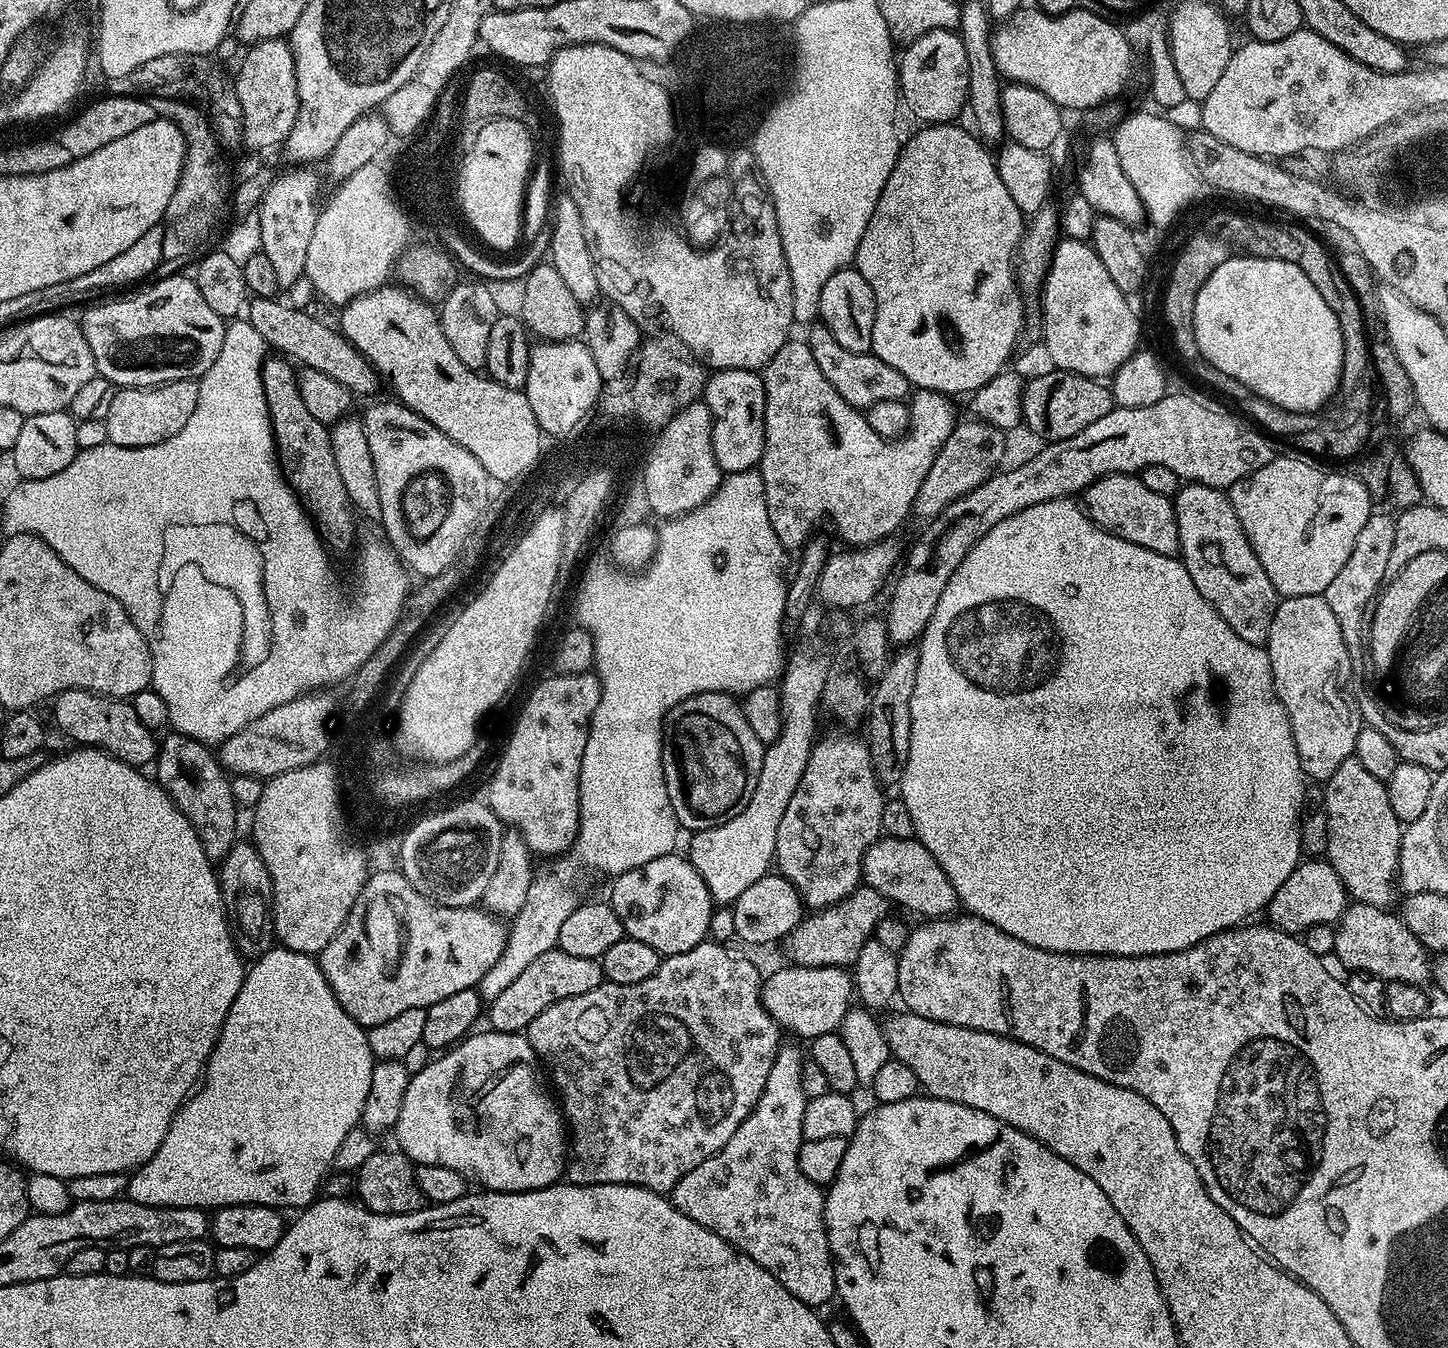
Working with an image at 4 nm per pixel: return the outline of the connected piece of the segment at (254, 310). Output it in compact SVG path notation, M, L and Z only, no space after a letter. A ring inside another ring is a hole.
M258 296L247 305L246 319L254 326L254 330L258 330L258 334L262 334L269 349L277 348L280 351L277 353L283 354L297 365L322 370L322 374L334 378L334 382L342 382L342 386L346 386L353 397L372 396L379 390L380 384L382 388L382 377L376 367L333 325L331 328L330 325L323 324L318 317L283 304L280 298Z

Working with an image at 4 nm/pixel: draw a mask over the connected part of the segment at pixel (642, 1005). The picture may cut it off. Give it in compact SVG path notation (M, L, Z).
M705 942L705 943L703 943L703 944L699 944L699 945L698 945L698 946L694 946L694 947L693 947L693 948L691 948L691 949L690 949L690 950L686 950L686 951L685 951L685 952L683 952L683 953L682 953L682 954L674 954L674 955L673 955L673 956L666 956L666 957L663 957L663 959L661 959L661 962L660 962L660 965L659 965L659 966L658 966L658 970L654 970L654 974L650 974L650 978L646 978L646 982L634 982L634 983L633 983L633 984L609 984L609 983L607 983L607 982L605 982L605 983L602 983L602 984L599 984L599 986L598 986L598 987L597 987L597 988L595 988L595 989L594 989L594 990L590 990L590 991L588 991L588 992L587 992L587 994L578 994L578 995L577 995L577 996L575 996L575 997L574 997L574 998L562 998L562 1002L554 1002L554 1003L553 1003L553 1004L552 1004L552 1005L550 1005L550 1006L549 1006L549 1007L548 1007L548 1008L547 1008L547 1009L546 1009L546 1010L542 1010L542 1014L538 1014L538 1018L534 1018L534 1022L530 1022L530 1026L529 1026L529 1027L528 1027L528 1028L527 1028L527 1030L526 1030L526 1035L527 1035L527 1037L528 1037L528 1041L529 1041L529 1042L530 1042L530 1046L531 1046L531 1047L532 1047L532 1049L533 1049L533 1050L534 1050L534 1051L536 1051L536 1059L537 1059L537 1060L539 1060L539 1061L540 1061L540 1063L541 1063L541 1065L543 1065L543 1067L544 1067L544 1068L545 1068L545 1069L546 1069L546 1072L547 1072L547 1075L548 1075L548 1076L549 1076L549 1077L550 1077L550 1080L551 1080L551 1076L550 1076L550 1075L552 1075L552 1080L553 1080L553 1081L552 1081L552 1080L551 1080L551 1083L552 1083L552 1084L553 1084L553 1085L554 1085L554 1088L555 1088L555 1084L554 1084L554 1083L556 1083L556 1088L557 1088L557 1090L558 1090L558 1091L560 1091L560 1100L559 1100L559 1096L558 1096L558 1104L559 1104L559 1107L560 1107L560 1108L561 1108L561 1109L562 1109L562 1112L563 1112L563 1115L564 1115L564 1116L565 1116L565 1117L566 1117L566 1120L567 1120L567 1123L568 1123L568 1124L569 1124L569 1125L570 1125L570 1159L569 1159L569 1160L568 1160L568 1161L567 1161L567 1164L566 1164L566 1180L567 1180L567 1183L570 1183L570 1184L633 1184L633 1185L634 1185L634 1186L642 1186L642 1187L643 1187L643 1188L649 1188L649 1189L650 1189L650 1190L654 1190L654 1191L655 1191L655 1192L658 1192L658 1193L661 1193L661 1194L668 1194L668 1193L671 1193L671 1190L672 1190L672 1187L673 1187L673 1186L675 1186L675 1184L676 1184L676 1183L678 1183L678 1181L679 1181L679 1180L681 1180L681 1178L683 1178L683 1177L684 1177L684 1176L685 1176L685 1175L686 1175L686 1174L690 1174L690 1170L694 1170L694 1166L702 1166L702 1162L706 1162L706 1158L710 1158L710 1157L711 1157L711 1156L713 1156L713 1154L714 1154L714 1153L716 1153L716 1152L717 1152L717 1151L718 1151L718 1150L722 1150L722 1146L726 1146L726 1142L730 1142L730 1137L731 1137L731 1136L732 1136L732 1135L733 1135L733 1134L734 1134L734 1130L738 1130L738 1126L742 1126L742 1122L743 1122L743 1121L744 1121L744 1120L745 1120L745 1118L746 1118L746 1117L747 1117L747 1116L748 1116L748 1115L750 1115L750 1114L751 1114L751 1113L752 1113L752 1111L753 1111L753 1110L754 1110L754 1106L755 1106L755 1105L756 1105L756 1103L757 1103L757 1102L758 1102L758 1098L759 1098L759 1097L760 1097L760 1095L761 1095L761 1094L762 1094L762 1090L763 1090L763 1089L764 1089L764 1087L765 1087L765 1086L766 1086L766 1078L770 1078L770 1066L774 1066L774 1058L775 1058L775 1057L776 1057L776 1055L777 1055L777 1054L778 1054L778 1050L779 1050L779 1049L780 1049L780 1048L781 1048L781 1047L782 1047L782 1040L780 1040L780 1036L781 1036L781 1037L782 1037L782 1029L781 1029L781 1027L780 1027L780 1025L779 1025L779 1024L777 1024L777 1022L776 1022L776 1019L775 1019L775 1018L773 1018L773 1016L772 1016L772 1015L770 1015L770 1014L769 1014L769 1012L767 1012L767 1010L766 1010L766 1009L765 1009L765 1008L764 1008L764 1003L763 1003L763 1002L762 1002L762 998L761 998L761 997L760 997L760 990L761 990L761 987L762 987L762 975L761 975L761 976L760 976L760 972L759 972L759 970L758 970L758 969L756 969L756 964L755 964L755 962L754 962L754 961L752 961L752 960L747 960L747 958L746 958L746 957L744 957L744 956L735 956L735 954L734 954L734 953L732 953L732 952L731 952L731 950L730 950L730 949L728 949L728 948L723 948L723 946L722 946L722 945L720 945L720 944L712 944L712 943L713 943L713 942Z

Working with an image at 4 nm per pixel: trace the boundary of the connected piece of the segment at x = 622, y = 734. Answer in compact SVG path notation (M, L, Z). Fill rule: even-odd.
M759 471L730 472L721 479L718 490L702 506L684 516L673 516L663 521L656 533L656 553L652 561L639 574L625 574L619 567L608 564L592 564L580 580L580 593L576 596L576 616L579 627L586 628L594 642L595 671L601 682L600 701L588 725L588 741L582 758L580 771L580 833L576 836L572 849L576 856L652 856L662 858L673 851L676 835L682 832L676 821L676 811L664 789L664 769L666 767L666 741L664 721L668 711L681 704L686 698L703 692L726 692L747 694L767 684L775 685L781 679L786 665L784 652L784 607L788 593L789 577L784 576L784 556L786 549L778 542L774 526L770 526L770 514L766 510L764 483Z

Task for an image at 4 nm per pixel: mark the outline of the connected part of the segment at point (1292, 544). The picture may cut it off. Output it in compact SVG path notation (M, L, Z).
M1273 455L1266 466L1254 470L1254 474L1234 482L1227 489L1234 514L1238 514L1238 522L1242 522L1242 530L1246 530L1254 554L1258 554L1258 562L1262 562L1262 570L1266 570L1277 593L1284 598L1321 595L1338 570L1342 570L1346 558L1350 558L1350 550L1354 550L1354 542L1362 526L1366 526L1366 518L1370 518L1374 511L1374 497L1355 474L1343 476L1340 472L1327 472L1316 465L1319 463L1295 455Z

